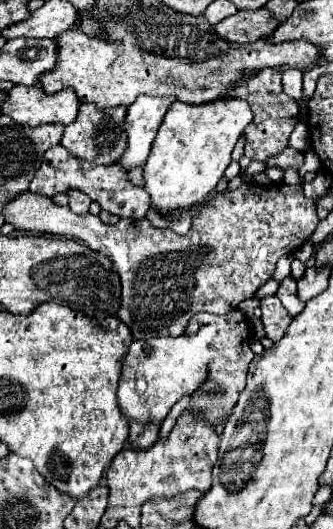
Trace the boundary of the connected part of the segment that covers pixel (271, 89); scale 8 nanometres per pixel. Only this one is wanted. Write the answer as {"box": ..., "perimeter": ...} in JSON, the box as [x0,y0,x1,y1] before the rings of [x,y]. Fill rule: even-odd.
{"box":[225,68,299,162],"perimeter":[[[265,68],[259,74],[255,74],[253,78],[249,78],[247,82],[243,80],[241,84],[237,84],[233,90],[229,90],[225,94],[225,98],[239,98],[239,100],[247,100],[253,112],[253,122],[245,128],[245,156],[249,156],[251,160],[259,160],[265,162],[265,158],[273,158],[273,154],[279,154],[289,140],[289,134],[295,130],[297,122],[299,122],[299,104],[295,98],[289,98],[283,88],[281,88],[281,70],[273,70],[273,68]]]}

